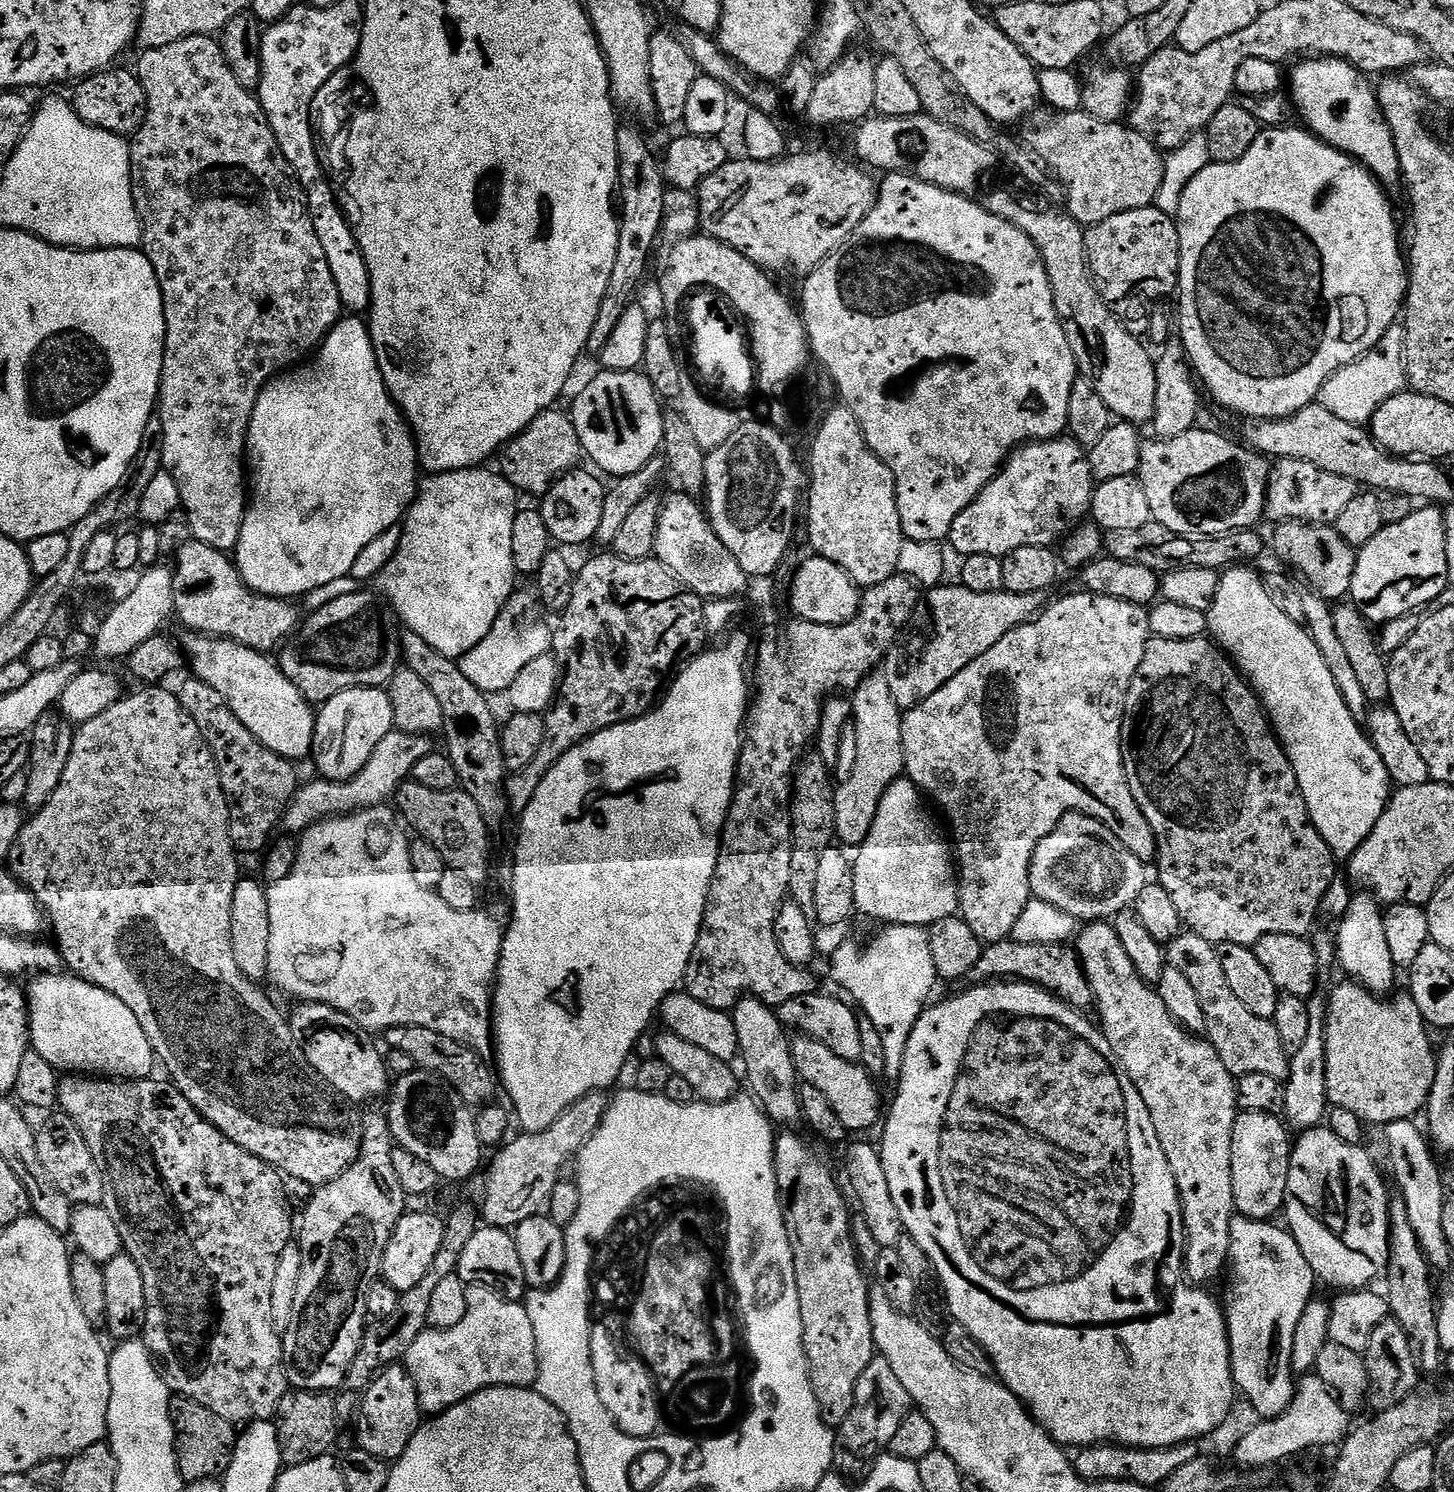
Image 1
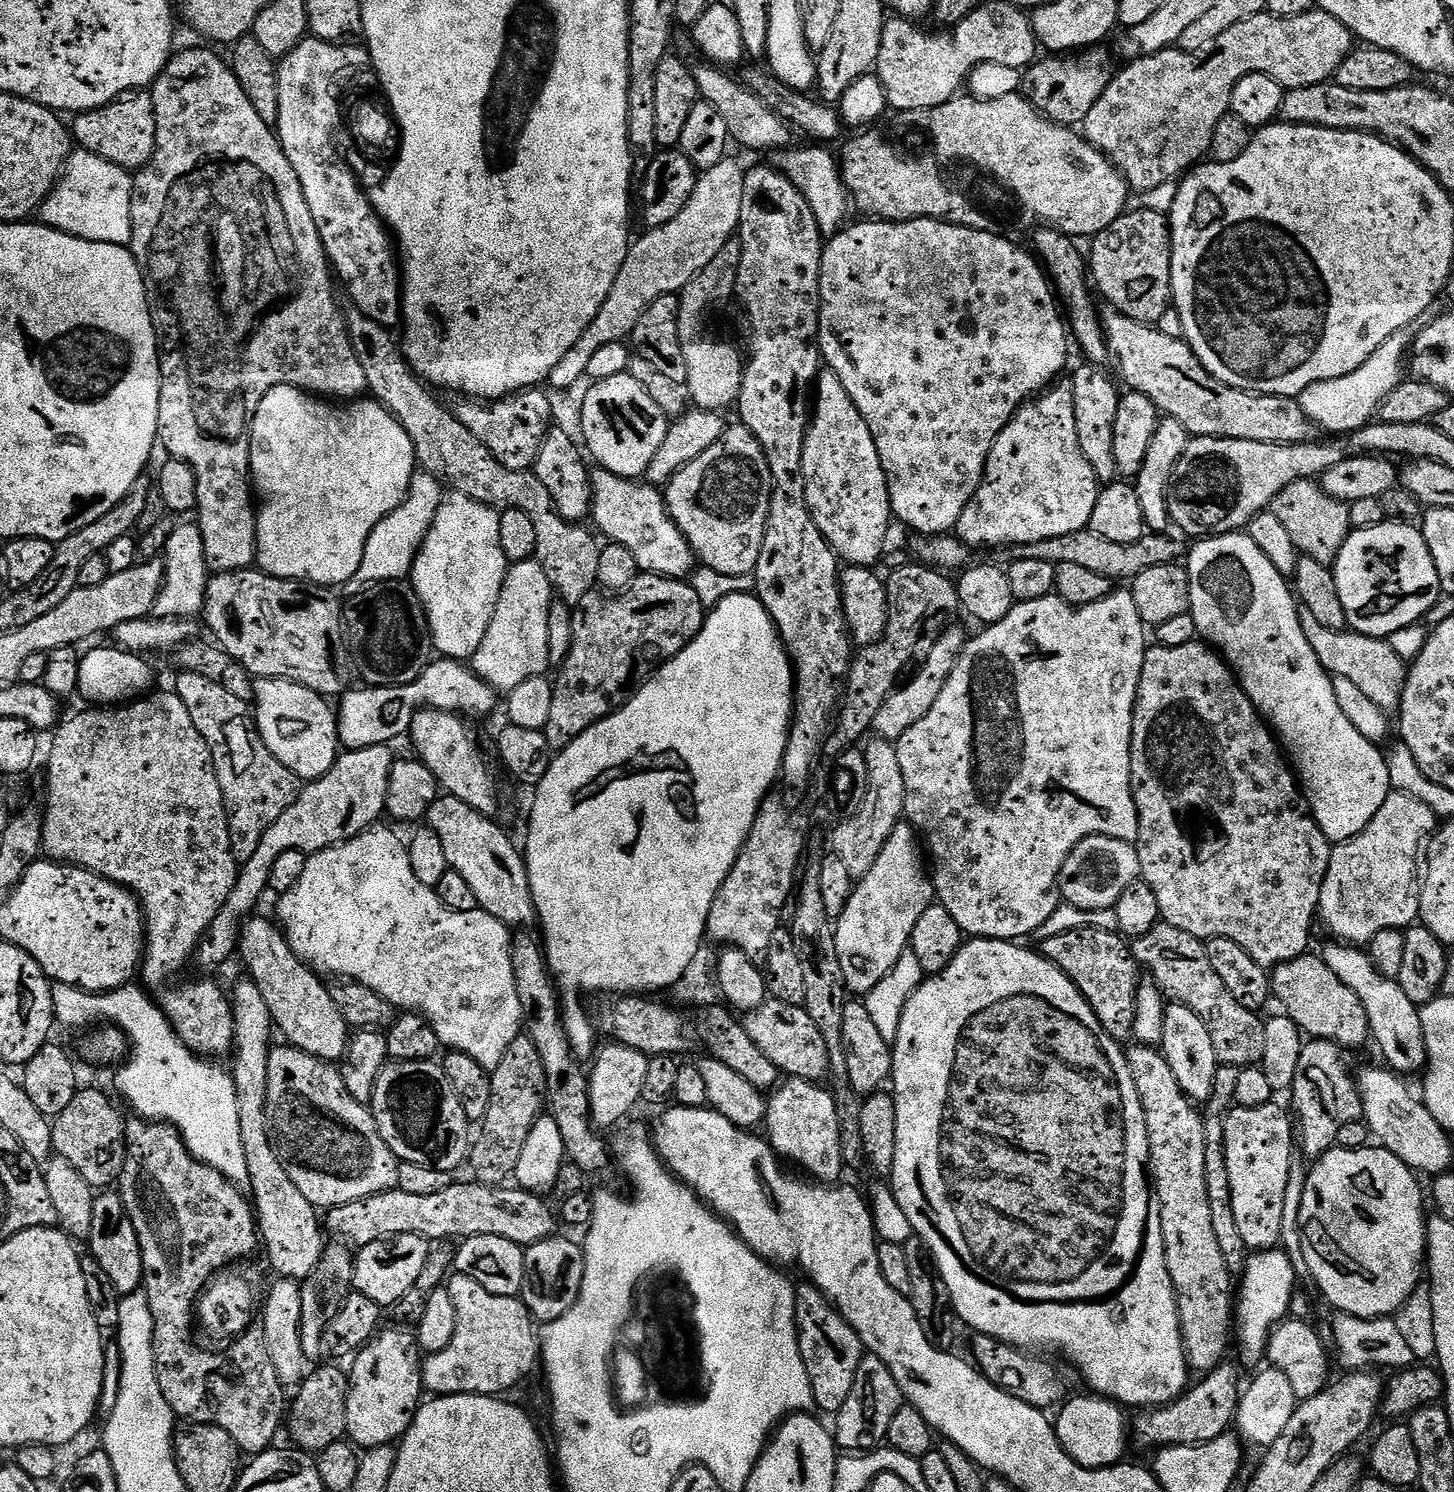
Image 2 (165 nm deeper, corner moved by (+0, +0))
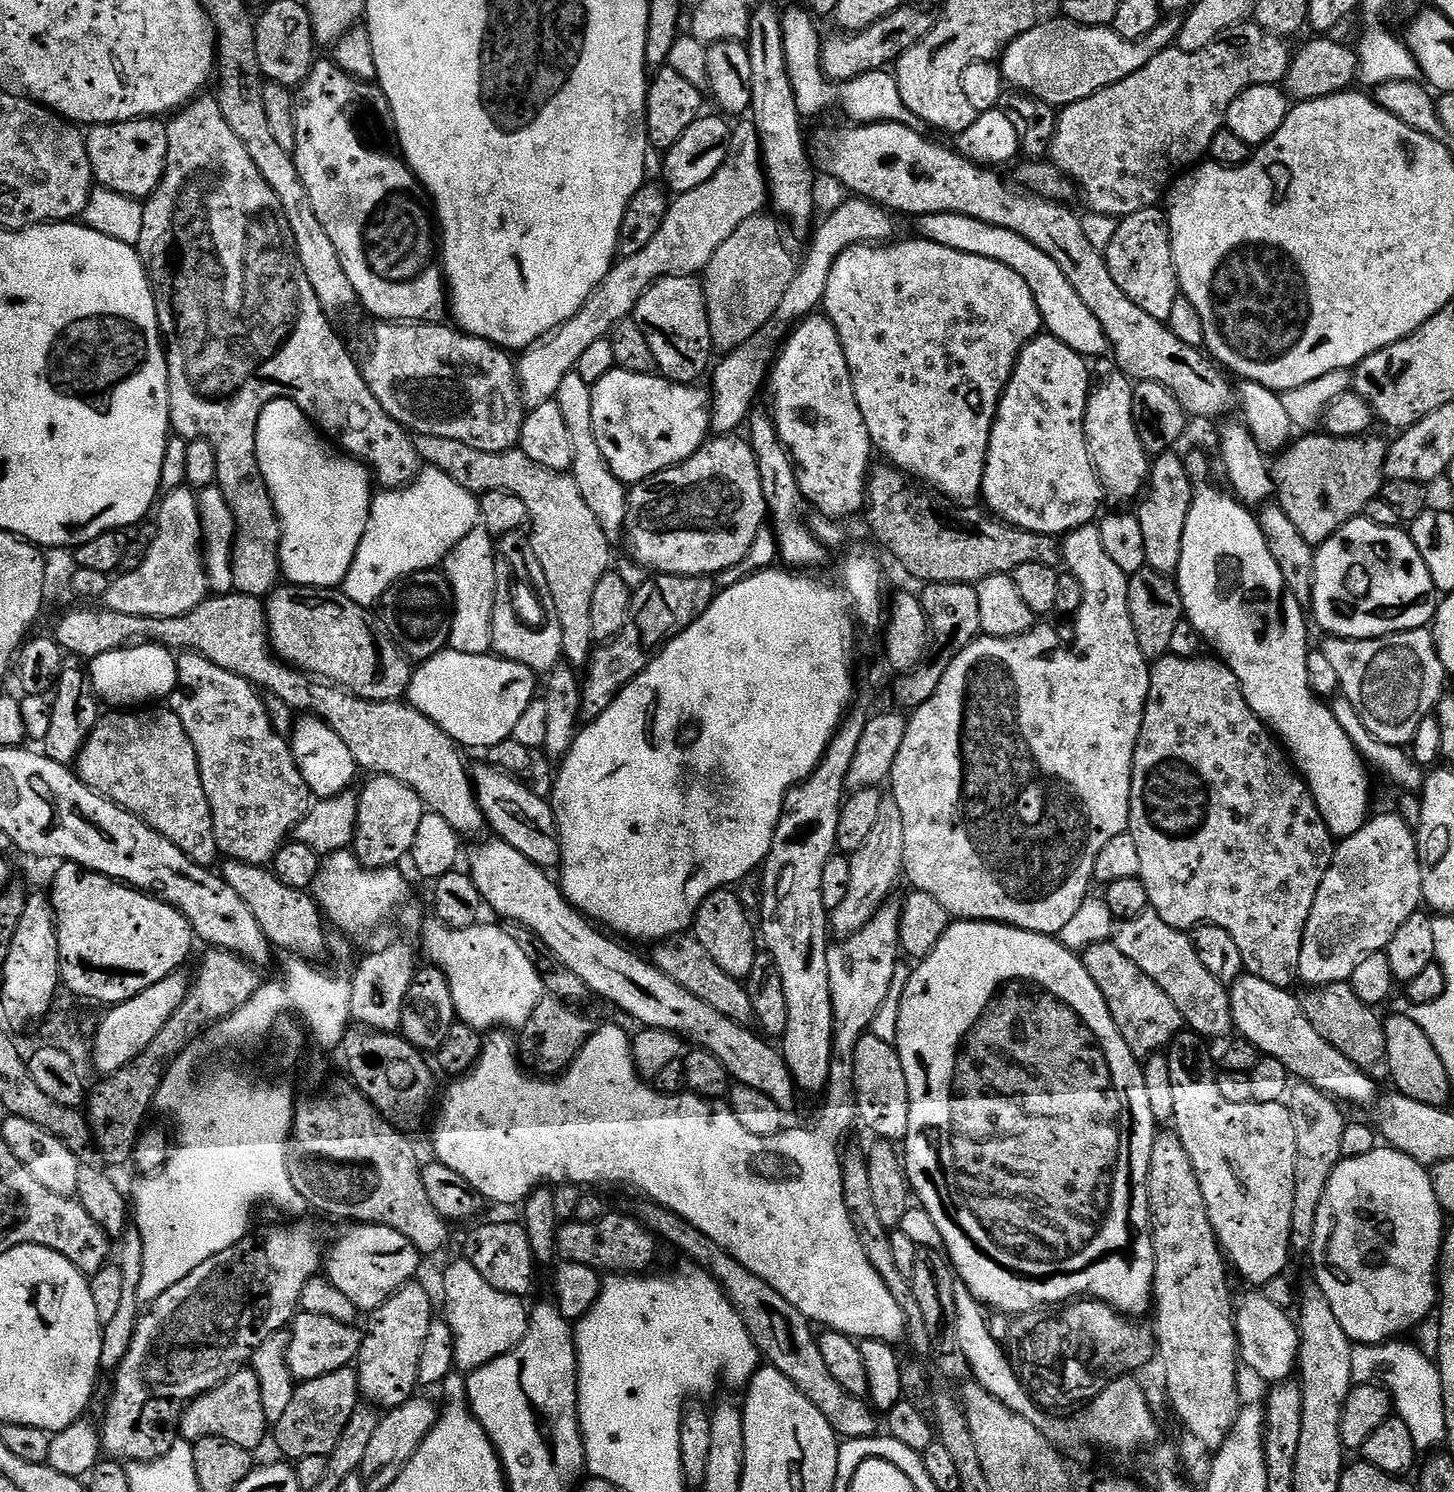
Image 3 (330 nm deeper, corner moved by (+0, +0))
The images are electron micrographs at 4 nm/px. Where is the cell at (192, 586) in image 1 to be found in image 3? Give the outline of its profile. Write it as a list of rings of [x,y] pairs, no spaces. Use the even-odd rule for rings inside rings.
[[[280,586],[267,597],[266,611],[268,613],[268,638],[272,642],[272,650],[285,660],[293,668],[299,668],[302,672],[307,672],[309,676],[317,677],[329,684],[335,684],[337,688],[344,688],[348,692],[353,692],[360,700],[373,700],[374,702],[386,702],[387,700],[403,701],[408,694],[408,687],[412,681],[414,671],[413,661],[409,660],[399,647],[391,639],[383,640],[382,637],[372,637],[372,624],[368,621],[369,613],[360,604],[355,604],[343,590],[335,588],[302,588],[299,586]]]

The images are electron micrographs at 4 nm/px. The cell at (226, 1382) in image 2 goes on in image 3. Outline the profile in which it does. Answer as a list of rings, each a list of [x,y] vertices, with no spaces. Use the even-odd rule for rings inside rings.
[[[237,1370],[217,1388],[193,1400],[180,1419],[178,1432],[189,1442],[202,1438],[222,1438],[226,1442],[234,1442],[234,1446],[256,1450],[263,1442],[264,1435],[270,1432],[266,1410],[262,1410],[262,1390],[256,1375],[250,1370]]]

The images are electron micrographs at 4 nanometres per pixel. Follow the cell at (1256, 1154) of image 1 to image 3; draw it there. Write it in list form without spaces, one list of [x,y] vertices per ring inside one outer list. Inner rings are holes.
[[[1184,1030],[1167,1049],[1170,1079],[1174,1086],[1174,1131],[1186,1154],[1190,1154],[1194,1174],[1198,1174],[1198,1186],[1202,1186],[1202,1198],[1206,1202],[1210,1226],[1227,1263],[1234,1272],[1236,1267],[1237,1274],[1242,1279],[1249,1280],[1252,1286],[1260,1286],[1256,1284],[1268,1284],[1283,1274],[1284,1267],[1288,1264],[1288,1252],[1293,1251],[1290,1218],[1294,1215],[1294,1166],[1298,1163],[1298,1138],[1294,1130],[1294,1118],[1284,1102],[1226,1102],[1226,1098],[1222,1098],[1222,1093],[1218,1091],[1218,1072],[1214,1067],[1214,1056],[1212,1060],[1207,1046],[1209,1047],[1205,1037],[1198,1036],[1191,1030]]]

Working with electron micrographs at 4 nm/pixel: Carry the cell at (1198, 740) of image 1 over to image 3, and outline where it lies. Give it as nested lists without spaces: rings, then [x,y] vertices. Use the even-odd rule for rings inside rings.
[[[1169,654],[1155,661],[1150,668],[1148,701],[1144,707],[1144,721],[1142,722],[1142,730],[1138,734],[1138,742],[1134,750],[1134,762],[1132,763],[1132,789],[1130,790],[1130,814],[1128,815],[1127,831],[1128,835],[1134,838],[1134,846],[1138,850],[1138,866],[1140,867],[1140,875],[1138,878],[1146,886],[1146,894],[1148,895],[1148,903],[1151,911],[1156,912],[1158,918],[1162,918],[1162,922],[1166,922],[1166,926],[1174,926],[1179,932],[1195,930],[1201,924],[1213,924],[1222,930],[1226,930],[1226,934],[1230,934],[1230,938],[1234,938],[1234,943],[1237,944],[1238,950],[1242,950],[1242,958],[1244,959],[1244,967],[1247,975],[1262,978],[1262,982],[1270,982],[1270,986],[1291,989],[1293,987],[1292,983],[1297,983],[1300,974],[1302,938],[1306,930],[1306,922],[1310,918],[1310,910],[1314,906],[1314,898],[1318,898],[1318,886],[1322,886],[1322,878],[1326,878],[1326,870],[1330,870],[1330,866],[1332,865],[1332,856],[1336,852],[1336,844],[1334,843],[1331,830],[1326,826],[1326,822],[1318,810],[1316,799],[1312,797],[1312,791],[1304,783],[1304,777],[1294,767],[1291,759],[1286,755],[1285,749],[1278,743],[1277,737],[1254,714],[1254,710],[1250,710],[1250,706],[1238,686],[1238,678],[1234,678],[1234,674],[1228,669],[1228,665],[1223,660],[1219,658],[1211,658],[1212,660],[1204,659],[1194,656],[1190,658],[1178,658]]]

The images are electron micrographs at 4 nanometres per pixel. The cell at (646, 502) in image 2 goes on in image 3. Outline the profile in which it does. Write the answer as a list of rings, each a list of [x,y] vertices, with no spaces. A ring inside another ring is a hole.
[[[573,370],[562,378],[558,385],[555,401],[558,410],[562,410],[562,419],[570,430],[570,443],[574,445],[574,462],[570,475],[578,482],[578,490],[582,490],[582,498],[586,498],[586,506],[594,518],[598,518],[598,526],[608,535],[609,541],[621,539],[624,531],[624,519],[628,509],[629,489],[608,468],[602,450],[598,446],[598,438],[594,438],[594,402],[592,401],[593,385],[582,379],[582,374]]]

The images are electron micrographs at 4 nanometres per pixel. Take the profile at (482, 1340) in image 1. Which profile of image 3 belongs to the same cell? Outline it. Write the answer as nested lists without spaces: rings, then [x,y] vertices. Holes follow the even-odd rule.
[[[457,1258],[445,1270],[444,1312],[442,1312],[442,1316],[447,1320],[450,1330],[454,1334],[455,1367],[461,1373],[467,1374],[475,1368],[481,1368],[494,1362],[494,1358],[514,1350],[514,1346],[518,1346],[518,1342],[522,1342],[522,1338],[526,1338],[530,1308],[524,1303],[525,1301],[519,1296],[511,1296],[502,1290],[494,1290],[494,1286],[490,1286],[490,1282],[486,1282],[486,1278],[482,1278],[482,1274],[478,1274],[478,1270],[474,1270],[474,1266],[470,1266],[470,1262],[466,1259]]]

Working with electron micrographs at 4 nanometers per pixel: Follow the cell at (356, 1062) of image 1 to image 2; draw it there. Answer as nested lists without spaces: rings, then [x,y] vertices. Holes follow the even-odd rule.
[[[254,916],[244,921],[244,927],[240,930],[238,956],[239,959],[244,959],[244,964],[248,967],[247,975],[256,983],[266,1006],[270,1009],[273,1025],[278,1029],[279,1035],[281,1032],[288,1039],[285,1041],[291,1047],[325,1062],[343,1061],[344,1051],[348,1048],[350,1039],[350,1029],[342,1018],[338,1006],[334,1006],[329,985],[327,983],[324,985],[325,981],[293,954],[287,936],[273,921],[272,925],[270,921],[258,917]]]

